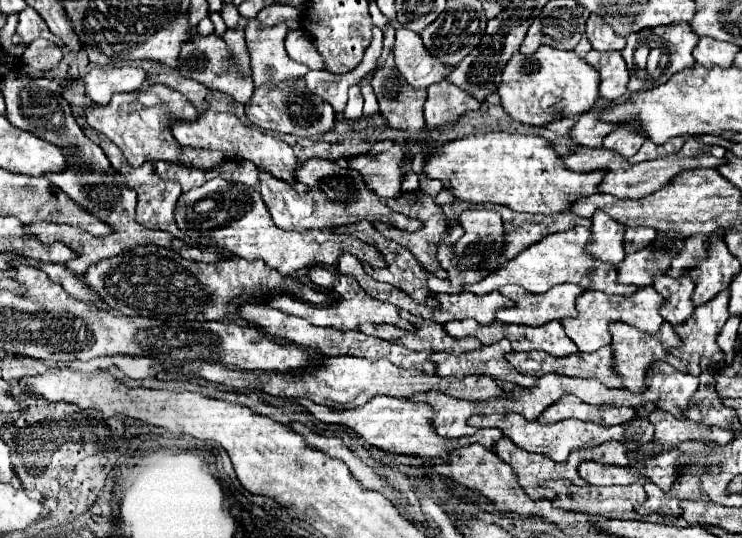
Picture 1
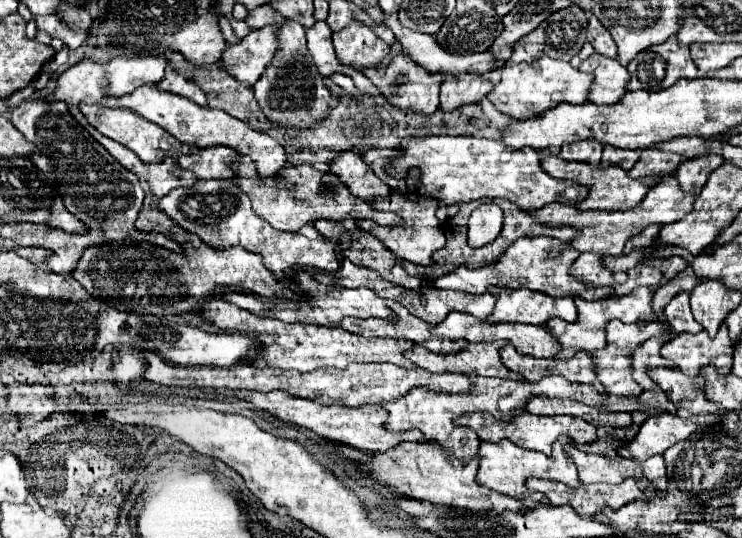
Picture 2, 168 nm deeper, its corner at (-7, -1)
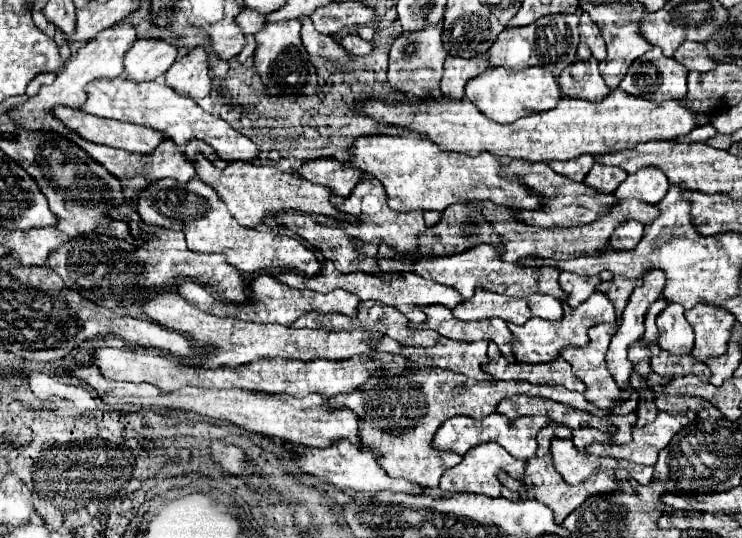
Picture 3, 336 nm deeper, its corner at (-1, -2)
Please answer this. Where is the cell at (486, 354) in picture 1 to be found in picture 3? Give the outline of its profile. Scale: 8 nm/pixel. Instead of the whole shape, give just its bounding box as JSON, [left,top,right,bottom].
[376,335,490,381]

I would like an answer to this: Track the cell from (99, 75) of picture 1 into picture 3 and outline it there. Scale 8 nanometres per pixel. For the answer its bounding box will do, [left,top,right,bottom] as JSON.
[124,37,178,83]

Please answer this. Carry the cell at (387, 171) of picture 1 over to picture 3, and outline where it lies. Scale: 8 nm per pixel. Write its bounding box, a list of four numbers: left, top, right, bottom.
[298,159,364,197]

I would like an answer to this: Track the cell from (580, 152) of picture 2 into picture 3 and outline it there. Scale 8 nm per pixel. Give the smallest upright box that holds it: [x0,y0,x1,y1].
[548,155,594,181]

